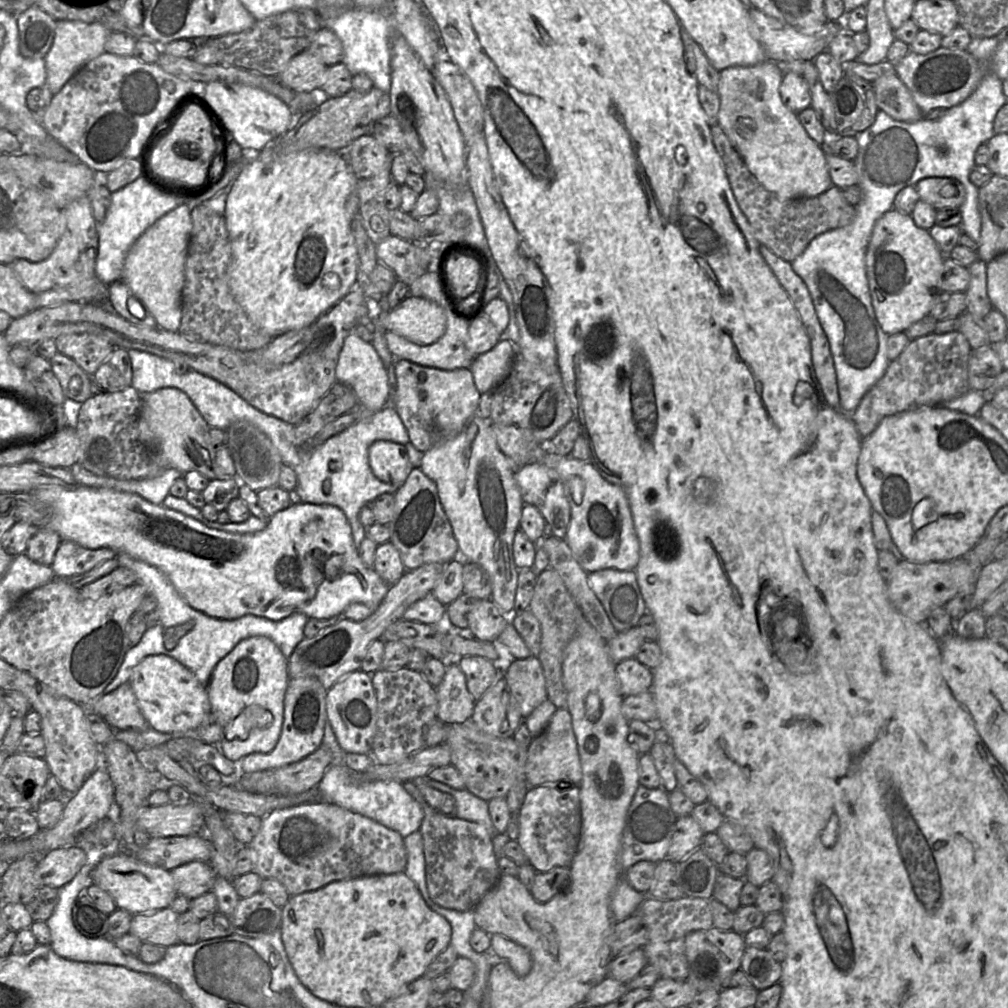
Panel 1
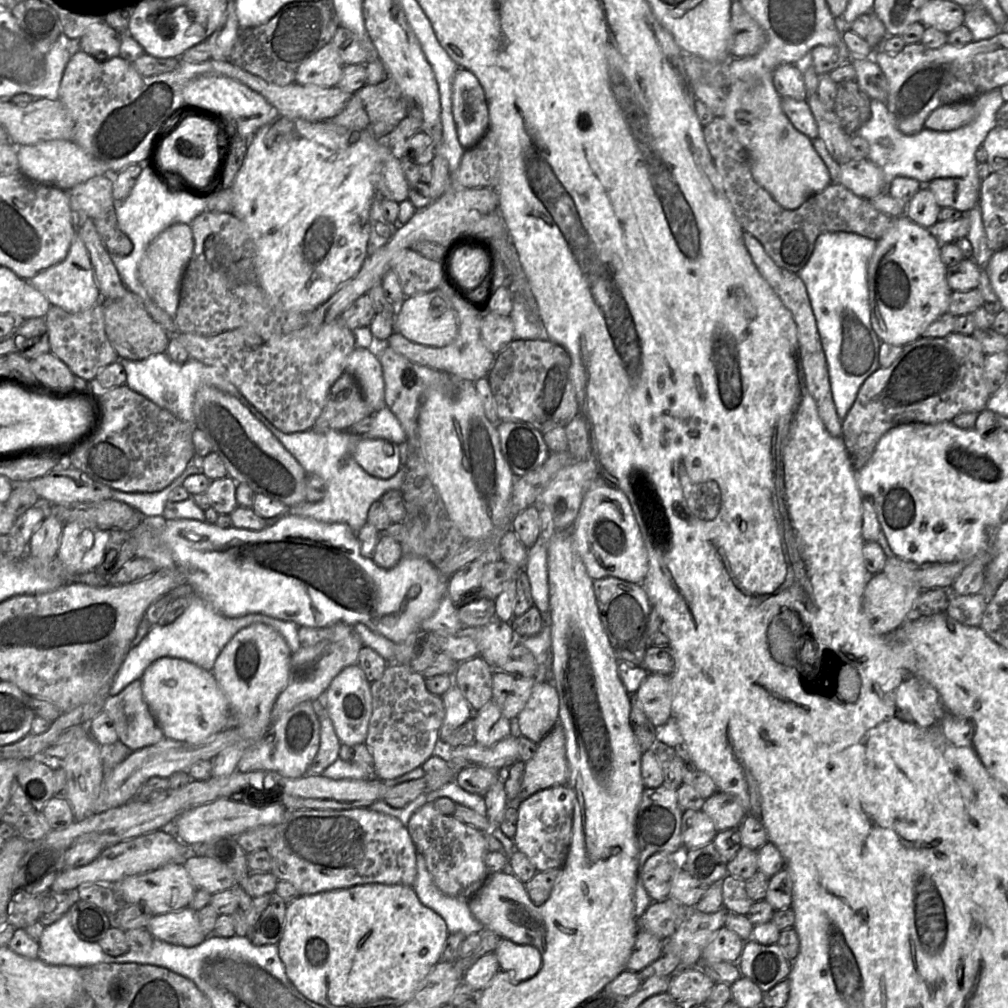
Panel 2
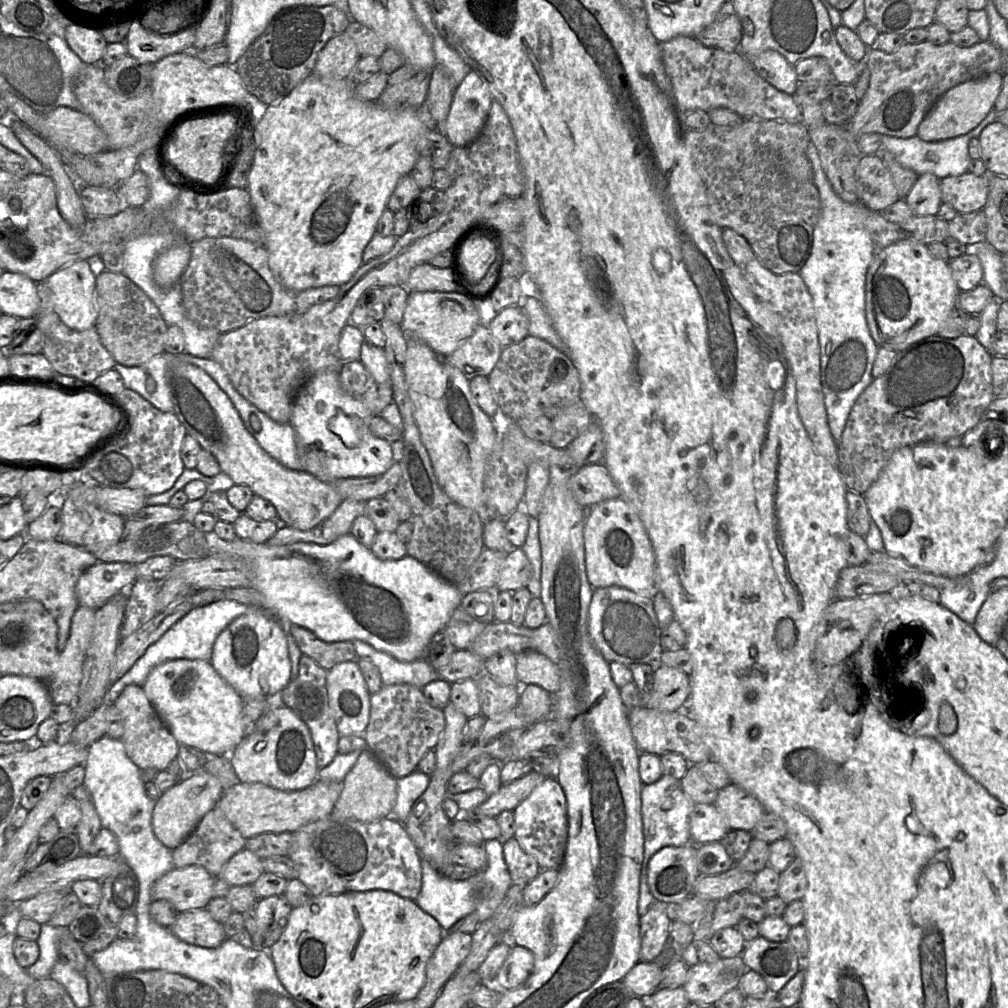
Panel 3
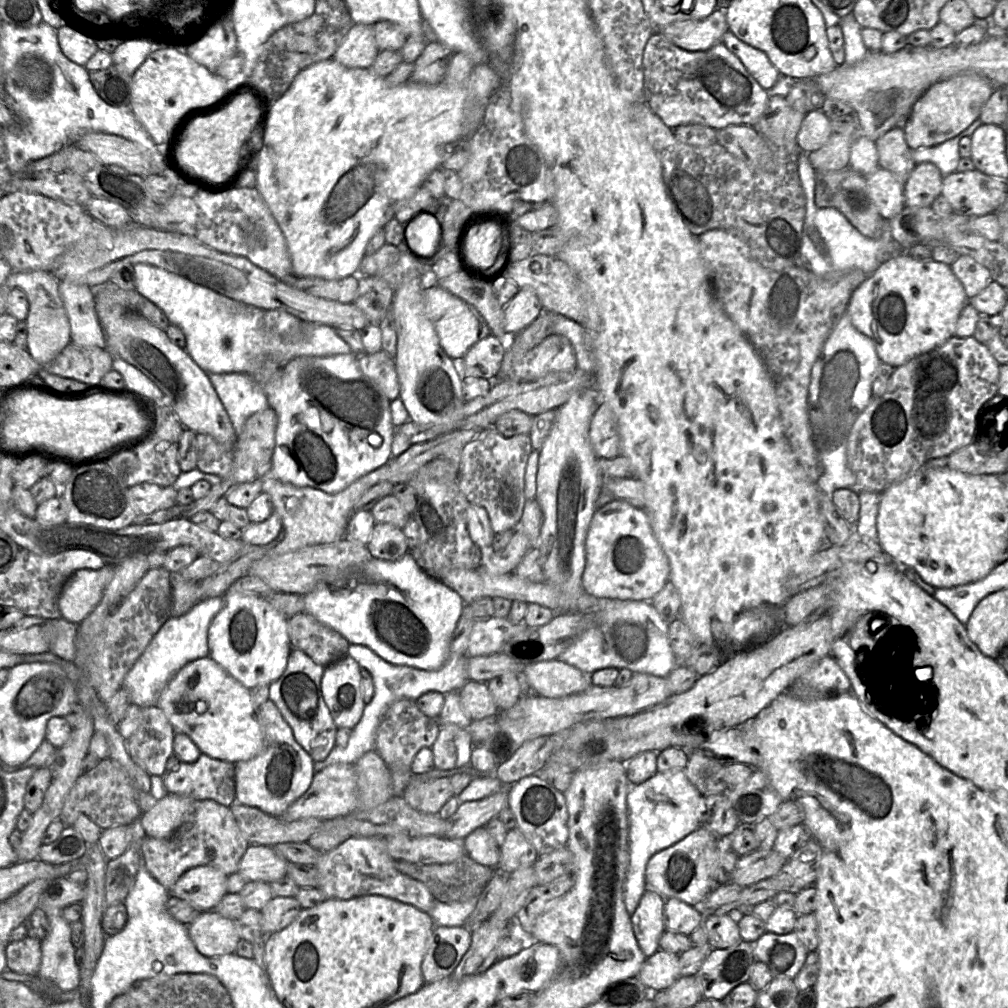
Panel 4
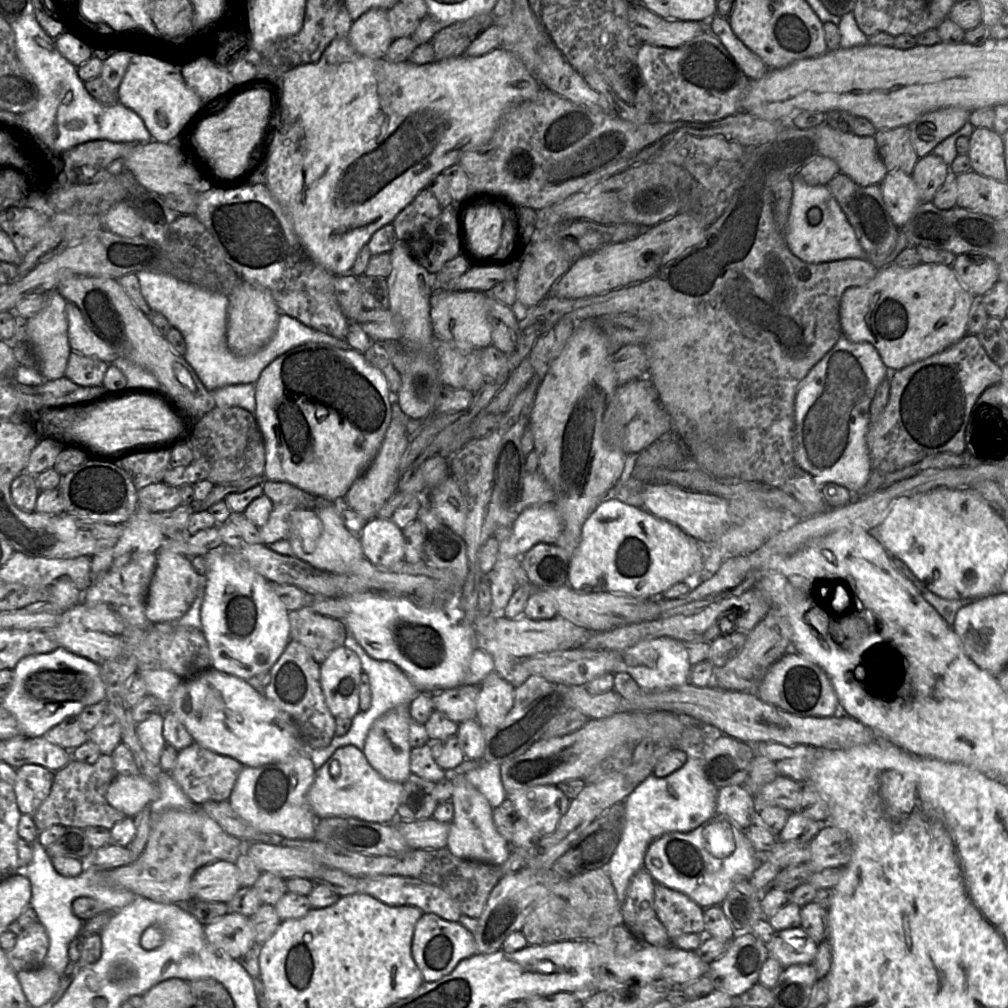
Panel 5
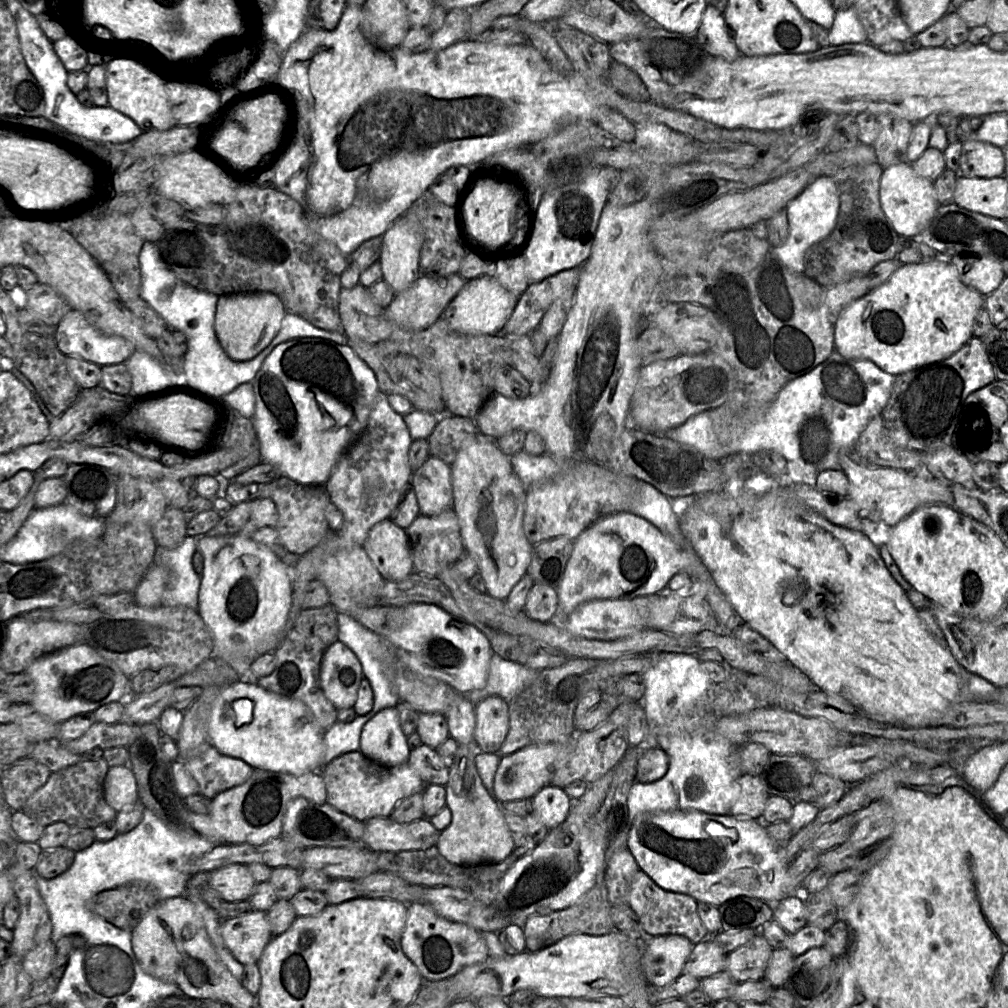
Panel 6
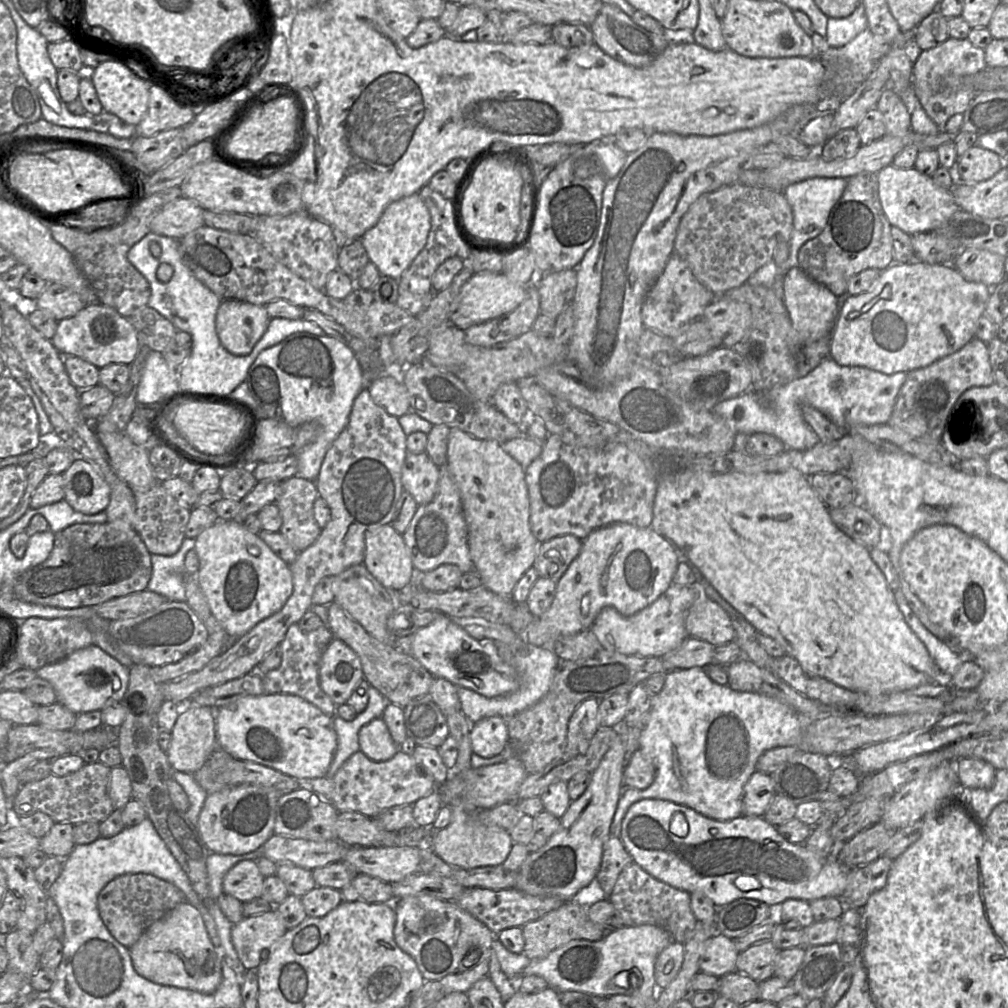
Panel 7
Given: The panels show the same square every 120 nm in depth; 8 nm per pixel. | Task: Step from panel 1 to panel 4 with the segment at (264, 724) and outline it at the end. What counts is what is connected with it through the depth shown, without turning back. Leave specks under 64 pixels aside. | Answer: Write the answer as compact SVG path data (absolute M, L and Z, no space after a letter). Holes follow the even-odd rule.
M226 592L222 599L223 606L208 628L209 657L249 690L270 685L283 674L287 666L291 651L288 620L263 597ZM172 793L156 800L155 804L140 816L146 835L156 839L171 836L187 819L193 802L190 798Z

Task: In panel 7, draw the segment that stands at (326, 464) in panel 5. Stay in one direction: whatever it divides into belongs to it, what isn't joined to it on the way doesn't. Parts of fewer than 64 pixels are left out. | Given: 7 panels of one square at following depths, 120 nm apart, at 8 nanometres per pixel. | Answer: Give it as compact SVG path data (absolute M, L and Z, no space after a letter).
M308 332L295 333L263 350L249 368L245 382L251 396L257 402L256 411L263 419L275 419L292 427L307 422L316 422L319 425L318 437L296 454L298 459L296 476L315 481L327 451L349 422L355 398L366 387L364 371L352 349L332 336Z

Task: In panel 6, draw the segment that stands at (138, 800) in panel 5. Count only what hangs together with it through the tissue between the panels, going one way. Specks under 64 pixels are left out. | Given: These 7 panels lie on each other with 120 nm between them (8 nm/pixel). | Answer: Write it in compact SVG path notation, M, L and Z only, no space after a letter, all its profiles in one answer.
M129 766L109 767L104 780L104 799L117 813L138 803L137 783Z

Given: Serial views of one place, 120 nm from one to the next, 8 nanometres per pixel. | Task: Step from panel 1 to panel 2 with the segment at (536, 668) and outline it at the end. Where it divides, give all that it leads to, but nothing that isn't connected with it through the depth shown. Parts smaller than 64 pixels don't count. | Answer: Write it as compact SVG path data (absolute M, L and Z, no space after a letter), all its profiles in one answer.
M496 670L493 674L492 701L512 722L523 710L538 677L523 677Z

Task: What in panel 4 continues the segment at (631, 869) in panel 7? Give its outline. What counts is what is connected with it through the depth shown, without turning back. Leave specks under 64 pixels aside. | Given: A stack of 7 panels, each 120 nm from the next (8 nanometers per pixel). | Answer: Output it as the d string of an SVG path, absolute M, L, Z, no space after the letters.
M677 898L665 900L663 910L665 930L689 936L694 929L703 923L703 920L704 915L699 908Z

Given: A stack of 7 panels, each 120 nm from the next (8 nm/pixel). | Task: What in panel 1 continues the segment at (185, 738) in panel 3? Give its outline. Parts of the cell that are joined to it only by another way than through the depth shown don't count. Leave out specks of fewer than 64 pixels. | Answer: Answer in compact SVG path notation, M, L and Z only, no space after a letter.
M159 654L145 657L134 669L129 682L138 706L150 728L160 733L193 733L211 712L207 687L174 658Z

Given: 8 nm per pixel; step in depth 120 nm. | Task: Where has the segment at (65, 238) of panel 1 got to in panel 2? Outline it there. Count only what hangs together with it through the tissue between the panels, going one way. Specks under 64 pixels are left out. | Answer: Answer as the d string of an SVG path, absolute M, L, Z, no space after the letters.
M77 234L67 256L62 261L39 272L27 281L46 297L50 306L58 306L67 312L85 311L101 300L89 252Z

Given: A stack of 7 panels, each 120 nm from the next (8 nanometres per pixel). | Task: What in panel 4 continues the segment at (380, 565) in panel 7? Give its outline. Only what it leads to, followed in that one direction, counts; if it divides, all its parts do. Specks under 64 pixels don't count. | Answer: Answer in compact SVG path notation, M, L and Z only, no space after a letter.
M376 522L365 546L373 558L384 561L398 560L409 551L402 530L388 523Z

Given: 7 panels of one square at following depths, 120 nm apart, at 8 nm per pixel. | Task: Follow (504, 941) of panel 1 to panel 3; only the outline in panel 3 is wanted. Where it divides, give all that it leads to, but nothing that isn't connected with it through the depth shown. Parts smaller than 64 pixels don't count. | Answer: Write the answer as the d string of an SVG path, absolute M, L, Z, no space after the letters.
M512 945L511 951L505 959L502 967L493 979L491 985L485 985L491 990L502 991L515 988L527 980L534 967L534 957L532 952L518 945Z

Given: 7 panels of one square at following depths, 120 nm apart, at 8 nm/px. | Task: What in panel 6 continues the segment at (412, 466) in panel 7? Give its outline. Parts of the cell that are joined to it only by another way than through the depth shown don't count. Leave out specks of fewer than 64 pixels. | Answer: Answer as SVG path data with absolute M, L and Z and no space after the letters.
M430 455L425 463L412 473L412 485L420 514L435 516L453 506L451 466Z

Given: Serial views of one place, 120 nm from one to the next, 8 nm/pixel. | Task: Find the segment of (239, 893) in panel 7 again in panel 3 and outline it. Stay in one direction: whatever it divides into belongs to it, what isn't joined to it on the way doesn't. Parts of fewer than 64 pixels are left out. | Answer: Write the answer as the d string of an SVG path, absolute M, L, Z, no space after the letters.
M201 866L173 868L152 886L153 900L167 900L177 913L206 908L213 899L214 875Z

